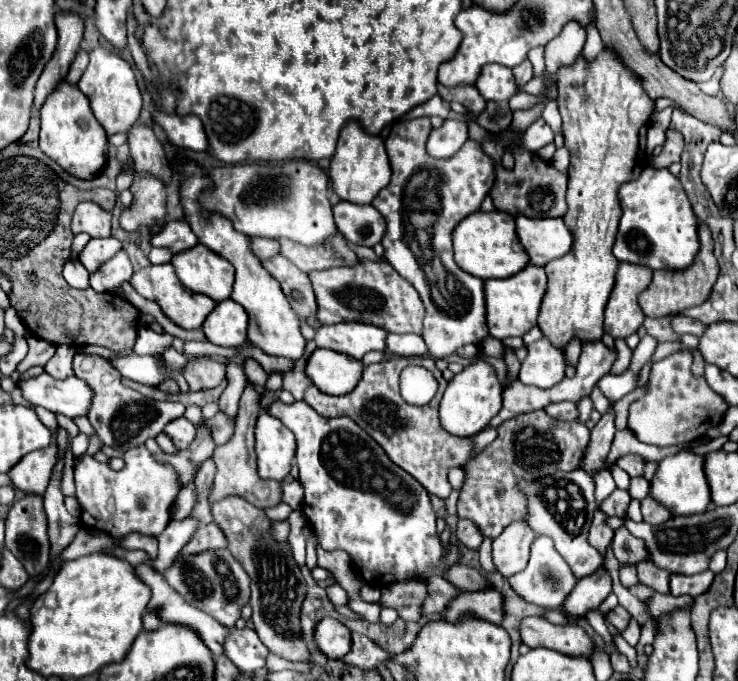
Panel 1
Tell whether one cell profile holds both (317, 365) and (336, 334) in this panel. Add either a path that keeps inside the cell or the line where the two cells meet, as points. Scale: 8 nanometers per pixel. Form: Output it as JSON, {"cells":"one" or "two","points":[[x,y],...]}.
{"cells":"two","points":[[317,347],[346,354],[346,356],[351,356],[352,358],[355,358],[357,361],[362,361]]}

